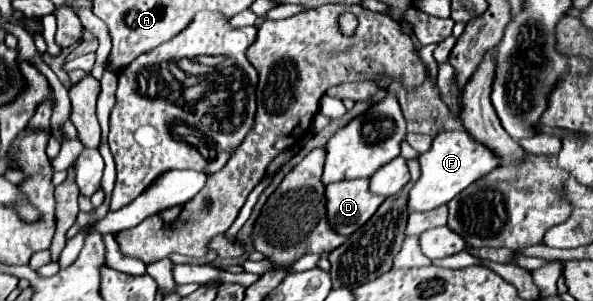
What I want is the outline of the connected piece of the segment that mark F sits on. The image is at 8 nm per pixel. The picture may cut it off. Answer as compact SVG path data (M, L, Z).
M452 131L450 133L440 133L434 137L432 147L418 157L420 161L420 177L414 183L414 187L408 193L408 211L432 211L440 205L446 205L452 201L460 191L464 191L468 185L496 169L498 157L474 141L468 133L462 131Z

